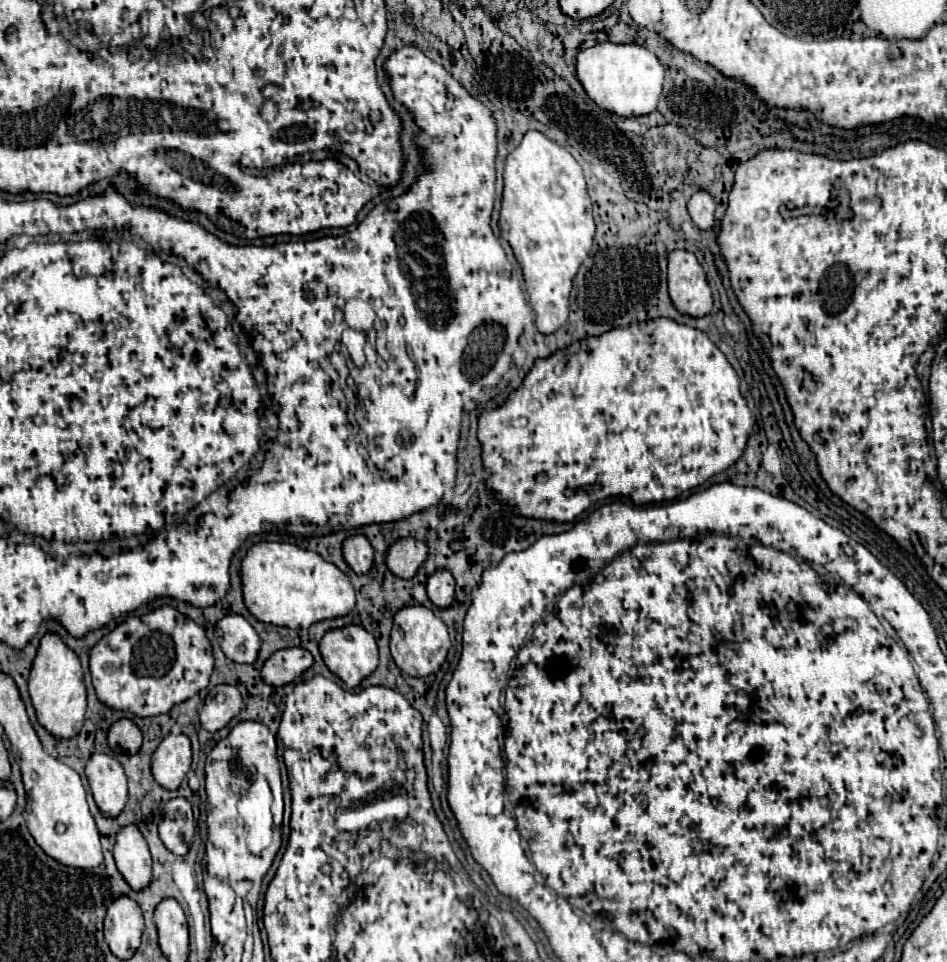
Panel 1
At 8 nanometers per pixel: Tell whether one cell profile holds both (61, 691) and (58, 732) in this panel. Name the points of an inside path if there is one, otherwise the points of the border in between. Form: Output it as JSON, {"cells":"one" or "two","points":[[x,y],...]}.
{"cells":"one","points":[[58,712]]}

